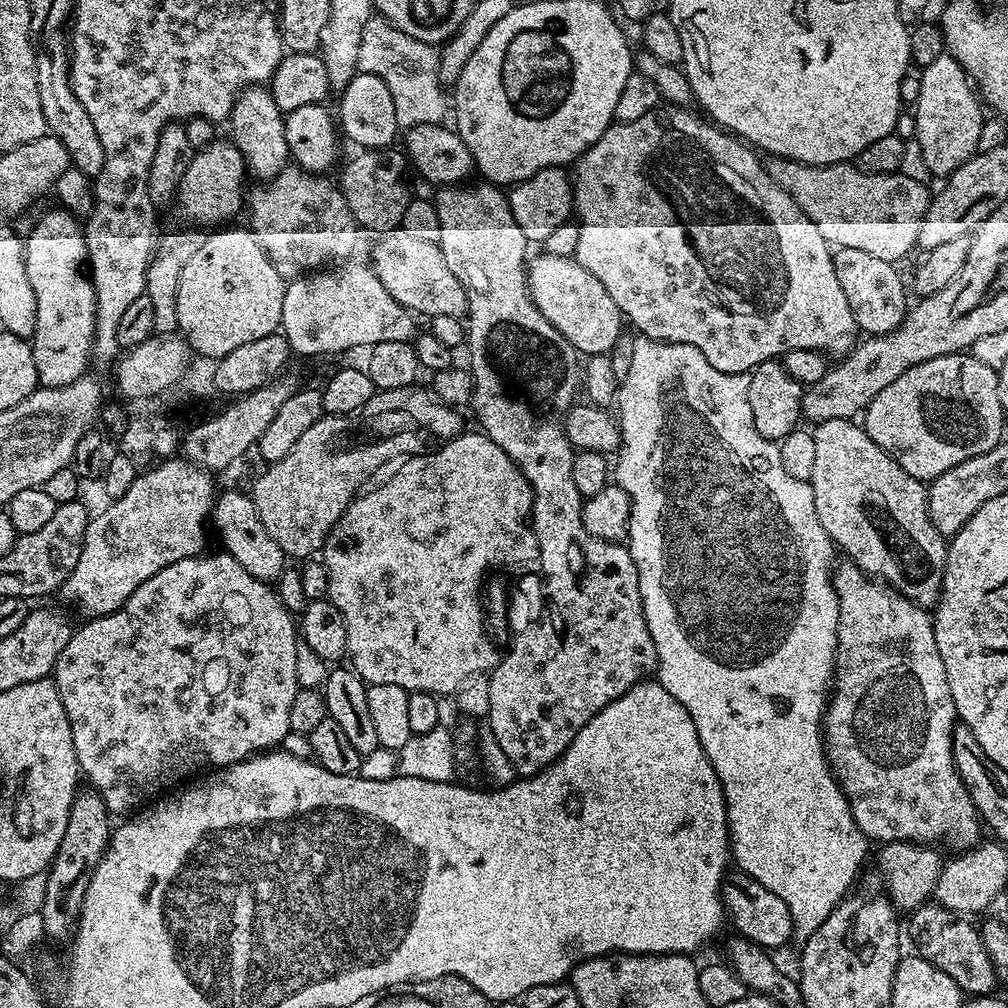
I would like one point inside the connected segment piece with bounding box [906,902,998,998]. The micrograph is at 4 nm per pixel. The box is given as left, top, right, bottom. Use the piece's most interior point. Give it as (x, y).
(946, 939)

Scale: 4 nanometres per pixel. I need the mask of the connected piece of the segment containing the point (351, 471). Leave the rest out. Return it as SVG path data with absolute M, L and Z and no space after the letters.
M413 386L410 388L399 388L398 390L386 390L381 392L377 390L370 398L370 402L366 402L366 406L362 406L362 410L358 410L352 416L330 416L323 415L318 422L314 422L314 426L310 426L310 430L306 430L306 434L302 434L302 438L298 438L298 442L294 442L294 447L290 449L290 454L286 454L286 458L269 463L268 468L250 487L250 495L254 506L258 510L258 518L262 518L262 526L266 526L266 534L270 534L270 538L274 538L274 542L278 542L278 546L282 546L285 557L304 556L303 558L312 558L323 549L326 538L330 534L330 530L338 522L338 518L342 518L342 514L350 506L350 502L356 499L358 493L365 487L364 484L379 468L387 466L391 460L395 462L403 461L410 456L418 456L422 452L435 449L444 443L445 440L453 440L459 436L462 431L460 425L460 416L455 407L440 403L427 387Z

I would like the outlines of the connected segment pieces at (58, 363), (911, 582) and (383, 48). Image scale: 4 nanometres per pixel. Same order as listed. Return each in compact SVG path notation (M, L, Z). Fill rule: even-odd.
M59 206L53 209L37 218L32 233L24 240L24 265L36 303L36 325L30 343L41 388L70 386L85 375L96 343L96 286L85 271L88 241L77 217Z
M830 418L815 425L811 434L814 438L814 474L810 483L814 490L814 510L818 510L822 530L826 530L833 545L839 551L841 548L848 555L845 557L857 564L865 576L895 588L918 607L931 609L940 599L948 540L930 522L925 481L906 474L878 442L865 434L855 419Z
M372 18L361 32L361 46L358 50L357 62L359 71L377 75L386 82L386 87L394 98L397 122L401 129L407 130L419 124L438 124L445 119L443 117L445 89L440 82L440 57L433 45L421 40L412 40L410 34L398 30L383 18Z

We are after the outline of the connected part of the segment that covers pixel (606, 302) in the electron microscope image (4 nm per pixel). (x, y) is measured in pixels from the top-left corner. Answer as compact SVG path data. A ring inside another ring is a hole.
M545 254L538 256L536 261L533 259L527 265L528 292L532 296L532 301L538 306L538 310L542 310L542 314L546 314L546 322L550 322L550 326L554 326L554 330L558 330L558 334L562 334L562 338L566 338L566 342L570 342L570 346L574 346L577 353L583 354L585 357L611 353L612 347L622 335L622 328L620 328L622 317L618 306L614 306L614 298L610 298L610 294L606 294L602 282L598 282L598 278L594 278L594 274L590 274L590 270L586 270L571 256L554 257Z

